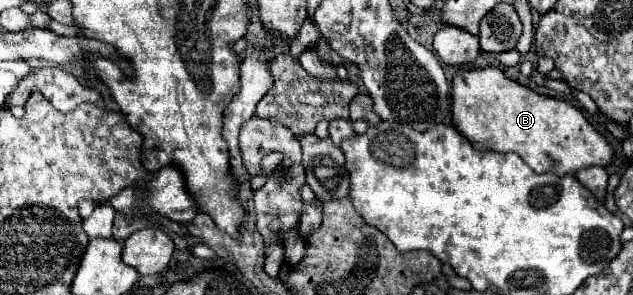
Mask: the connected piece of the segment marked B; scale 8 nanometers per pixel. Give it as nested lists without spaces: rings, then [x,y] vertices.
[[[486,66],[486,68],[460,68],[454,74],[452,82],[452,126],[462,132],[476,148],[490,148],[496,152],[514,152],[518,154],[534,172],[554,170],[558,164],[558,174],[574,174],[580,168],[600,164],[606,166],[612,158],[612,148],[606,138],[582,116],[582,112],[558,98],[536,94],[534,90],[518,84],[516,80],[508,78],[500,68]]]

